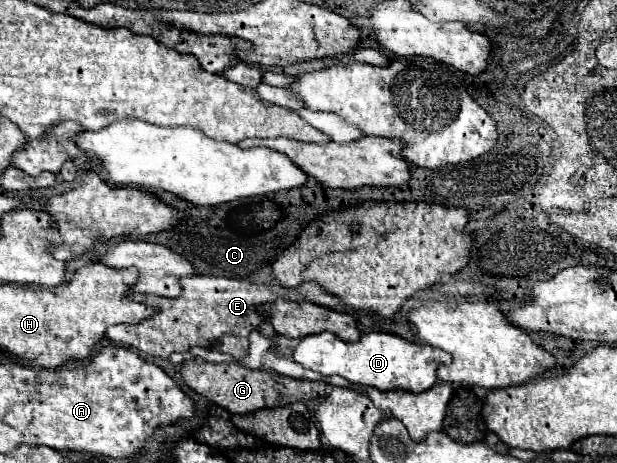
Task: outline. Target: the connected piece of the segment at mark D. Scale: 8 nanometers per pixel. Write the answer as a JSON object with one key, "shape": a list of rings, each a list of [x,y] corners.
{"shape":[[[383,331],[365,333],[355,343],[345,343],[333,333],[317,333],[299,341],[297,351],[293,353],[293,361],[321,375],[341,375],[351,383],[377,387],[379,391],[405,389],[411,393],[421,393],[437,379],[433,377],[437,367],[451,363],[451,355],[431,345],[417,345]]]}

